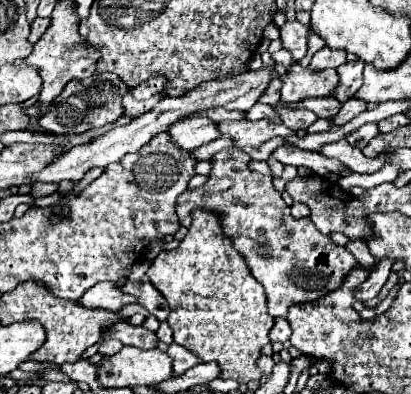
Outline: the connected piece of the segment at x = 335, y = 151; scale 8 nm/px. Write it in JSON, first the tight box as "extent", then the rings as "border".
{"extent":[320,140,382,174],"border":[[[338,140],[332,144],[324,144],[320,150],[320,154],[326,154],[326,158],[334,158],[340,160],[344,166],[348,166],[352,172],[360,172],[360,174],[371,174],[380,170],[382,158],[366,158],[362,154],[362,150],[350,146],[346,140]]]}

